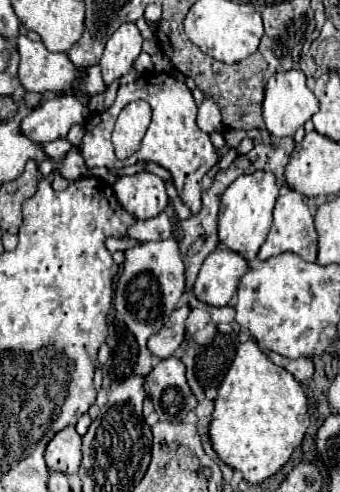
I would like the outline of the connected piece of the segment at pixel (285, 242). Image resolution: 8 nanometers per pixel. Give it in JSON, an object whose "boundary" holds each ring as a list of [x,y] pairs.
{"boundary":[[[289,191],[285,195],[281,195],[277,199],[277,205],[275,205],[275,211],[273,211],[273,227],[267,235],[267,241],[261,245],[259,249],[259,255],[257,259],[259,261],[267,261],[275,255],[281,255],[281,253],[295,253],[299,255],[301,259],[313,263],[317,259],[317,233],[315,233],[315,227],[313,227],[313,219],[311,219],[311,213],[307,209],[307,205],[303,203],[303,197],[295,191]]]}

